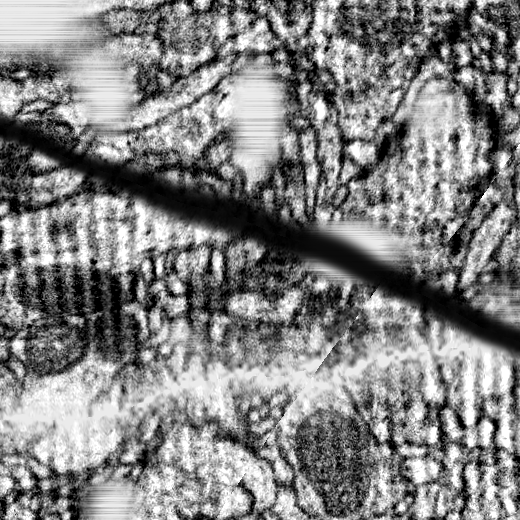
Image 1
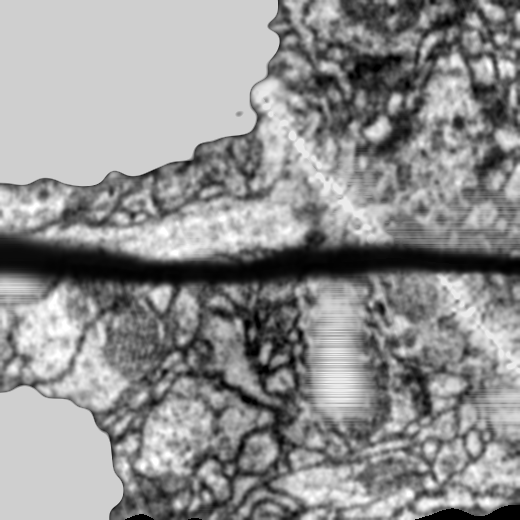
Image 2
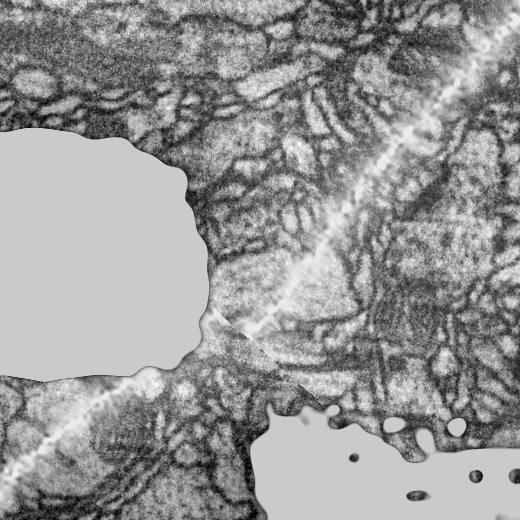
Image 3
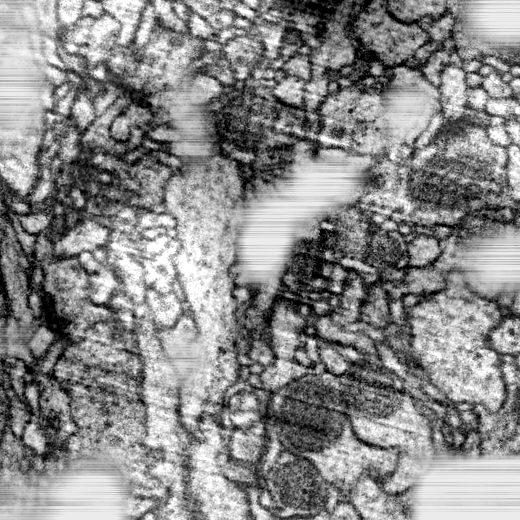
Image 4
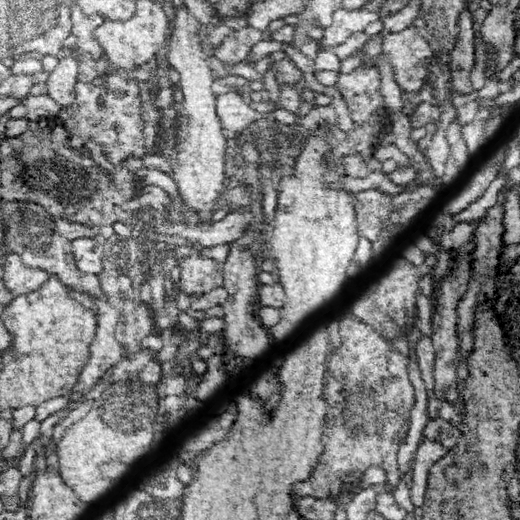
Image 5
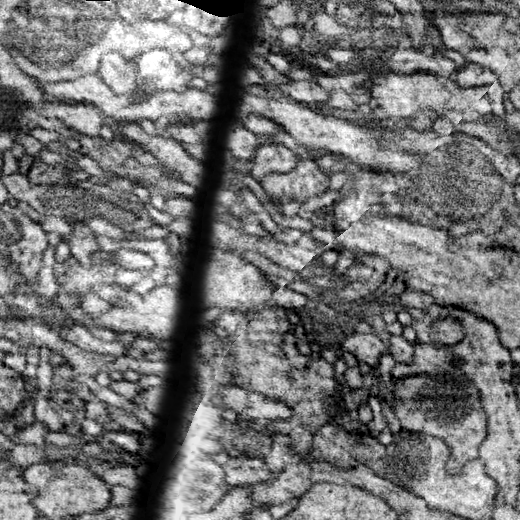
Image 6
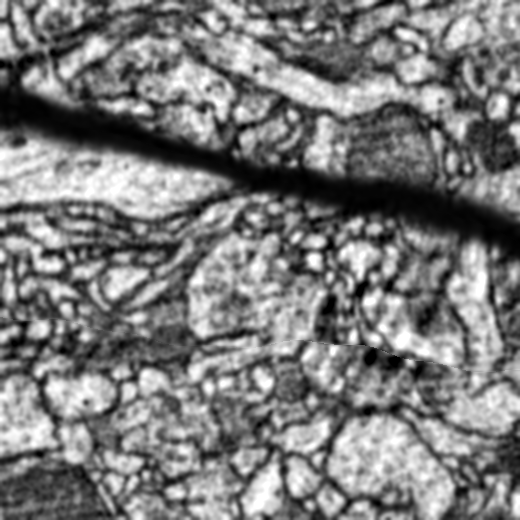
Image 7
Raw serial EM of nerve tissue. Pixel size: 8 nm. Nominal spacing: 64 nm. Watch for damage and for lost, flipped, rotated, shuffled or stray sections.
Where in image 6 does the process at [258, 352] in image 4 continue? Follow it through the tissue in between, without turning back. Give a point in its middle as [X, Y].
[401, 351]

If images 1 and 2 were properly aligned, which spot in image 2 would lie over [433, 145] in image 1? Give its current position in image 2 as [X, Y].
[447, 124]

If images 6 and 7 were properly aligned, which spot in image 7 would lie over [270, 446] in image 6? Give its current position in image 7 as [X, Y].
[309, 385]

